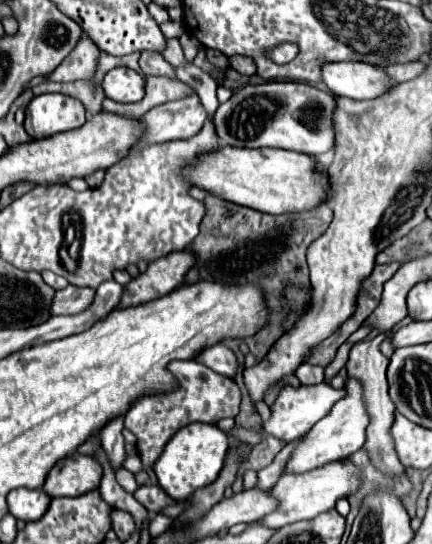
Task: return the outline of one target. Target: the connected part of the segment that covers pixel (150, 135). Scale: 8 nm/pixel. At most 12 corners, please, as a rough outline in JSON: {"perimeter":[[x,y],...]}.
{"perimeter":[[196,94],[154,106],[134,148],[190,138],[208,114]]}

